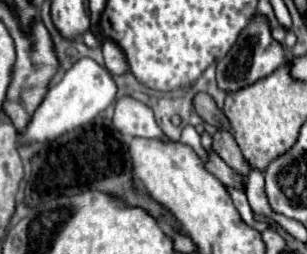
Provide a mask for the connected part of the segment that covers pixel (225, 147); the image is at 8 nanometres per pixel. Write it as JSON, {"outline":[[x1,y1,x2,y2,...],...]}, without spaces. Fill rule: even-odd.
{"outline":[[218,130,214,136,212,136,212,150,238,174,242,176,248,176,252,166,244,160,234,136,226,130]]}

